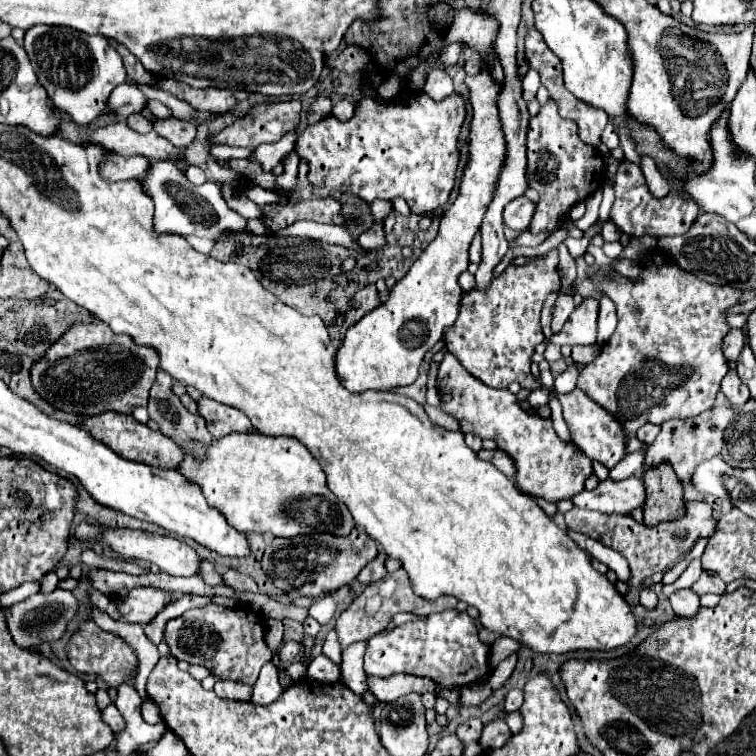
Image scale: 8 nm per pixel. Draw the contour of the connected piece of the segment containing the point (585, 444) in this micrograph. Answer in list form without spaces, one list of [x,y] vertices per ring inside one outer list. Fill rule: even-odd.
[[[575,387],[571,393],[559,395],[559,401],[563,405],[563,419],[565,419],[567,427],[569,427],[573,443],[589,459],[599,461],[607,469],[611,469],[627,455],[627,435],[625,435],[623,425],[611,413],[607,413],[599,403],[595,403],[587,393],[583,393],[581,389]]]

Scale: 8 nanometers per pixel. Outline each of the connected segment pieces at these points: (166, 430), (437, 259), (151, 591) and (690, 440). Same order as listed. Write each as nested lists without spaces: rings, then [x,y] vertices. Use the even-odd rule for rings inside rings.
[[[159,369],[157,371],[157,379],[155,379],[153,387],[151,387],[151,397],[149,397],[149,407],[147,407],[149,409],[149,417],[159,423],[159,429],[161,429],[163,435],[171,437],[183,451],[187,451],[195,459],[203,461],[205,455],[207,455],[207,445],[211,445],[211,441],[213,441],[209,431],[207,431],[207,427],[205,427],[205,419],[199,413],[189,413],[181,405],[179,397],[171,391],[171,385],[173,385],[171,375],[167,375],[165,371]]]
[[[463,7],[455,13],[453,23],[445,35],[445,43],[463,41],[483,57],[481,73],[467,77],[465,81],[469,87],[469,103],[473,107],[473,119],[469,123],[469,161],[463,169],[455,203],[441,215],[437,237],[425,247],[419,259],[411,265],[409,273],[395,283],[395,287],[389,291],[387,301],[347,329],[343,345],[337,351],[335,365],[339,381],[353,393],[363,393],[369,389],[393,391],[397,387],[411,385],[417,379],[417,371],[423,363],[425,353],[443,339],[445,331],[453,327],[457,319],[459,303],[463,297],[463,289],[457,279],[463,271],[467,271],[469,245],[479,231],[483,215],[493,199],[507,155],[497,109],[499,83],[493,79],[491,65],[485,59],[487,53],[493,53],[497,31],[497,19]]]
[[[137,587],[117,601],[117,609],[129,623],[145,625],[169,603],[169,593],[155,587]]]
[[[713,407],[709,411],[703,411],[703,415],[691,417],[691,419],[681,419],[681,421],[667,421],[661,425],[661,433],[657,435],[657,439],[649,445],[647,453],[645,453],[645,461],[643,467],[655,467],[661,463],[667,463],[673,467],[673,471],[677,473],[677,477],[681,481],[691,481],[695,467],[715,455],[721,453],[723,445],[725,445],[725,429],[729,427],[733,419],[733,409],[731,407]]]

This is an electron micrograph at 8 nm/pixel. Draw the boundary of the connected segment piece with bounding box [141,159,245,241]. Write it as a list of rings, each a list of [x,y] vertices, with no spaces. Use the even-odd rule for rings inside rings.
[[[169,159],[153,161],[141,181],[141,187],[155,203],[153,225],[159,235],[165,233],[179,237],[195,235],[195,237],[209,237],[215,241],[223,231],[239,231],[239,233],[245,231],[245,219],[227,207],[217,183],[207,181],[201,187],[195,187],[189,183],[185,173]]]

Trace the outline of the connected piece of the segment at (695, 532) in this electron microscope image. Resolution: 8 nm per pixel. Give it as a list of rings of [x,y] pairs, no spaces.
[[[703,501],[687,503],[687,513],[683,519],[659,523],[657,527],[651,527],[651,529],[643,527],[643,523],[633,521],[629,515],[603,515],[603,513],[585,511],[579,507],[573,507],[569,513],[565,513],[565,521],[571,531],[577,531],[595,541],[601,541],[603,545],[619,551],[629,561],[629,567],[631,567],[631,579],[627,583],[629,587],[641,587],[643,579],[653,577],[655,573],[669,571],[675,563],[679,563],[691,551],[691,547],[699,539],[713,537],[717,529],[717,519],[713,517],[711,507]]]

